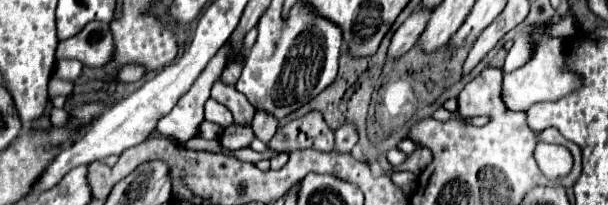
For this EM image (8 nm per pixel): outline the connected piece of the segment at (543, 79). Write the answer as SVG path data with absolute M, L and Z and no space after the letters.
M540 22L528 26L528 34L532 34L536 48L532 58L518 70L504 74L504 86L502 86L502 98L510 110L528 110L536 102L556 102L564 98L566 94L572 94L580 88L582 78L580 74L572 72L568 68L568 58L572 56L578 42L582 42L586 36L580 38L562 38L562 36L550 36L552 24Z

